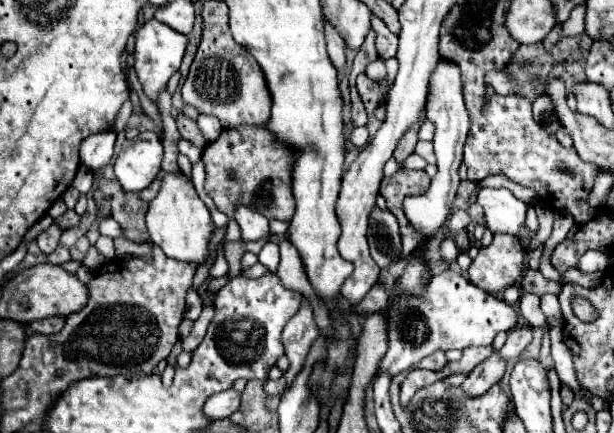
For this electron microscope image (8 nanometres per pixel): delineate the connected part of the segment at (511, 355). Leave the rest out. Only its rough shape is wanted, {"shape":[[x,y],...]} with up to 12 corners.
{"shape":[[531,328],[509,332],[499,356],[509,362],[517,360],[527,348],[533,334]]}

